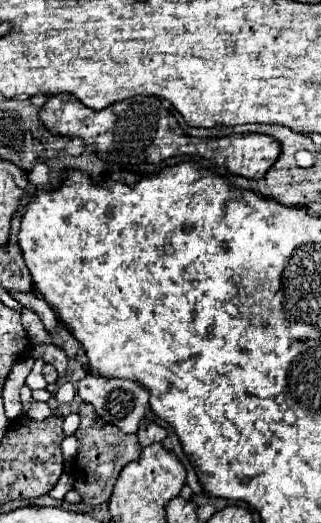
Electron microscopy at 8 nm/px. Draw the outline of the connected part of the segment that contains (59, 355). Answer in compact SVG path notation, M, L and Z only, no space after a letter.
M30 344L28 354L30 354L32 358L40 358L40 360L52 364L52 366L58 370L58 374L64 374L64 370L66 370L68 358L66 358L64 350L52 346L52 344Z

